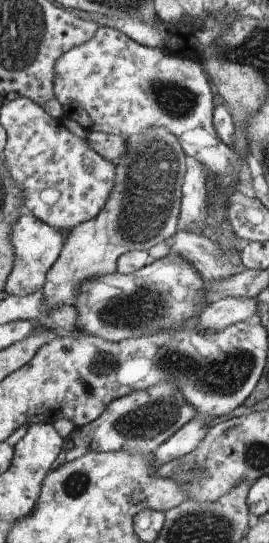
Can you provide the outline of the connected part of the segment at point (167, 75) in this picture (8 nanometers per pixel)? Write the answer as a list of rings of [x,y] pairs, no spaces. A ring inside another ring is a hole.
[[[100,27],[91,40],[75,46],[59,60],[55,72],[55,94],[66,117],[79,122],[89,132],[102,131],[129,138],[149,128],[167,128],[179,138],[179,145],[190,161],[205,164],[218,178],[231,178],[235,185],[245,186],[250,179],[246,162],[239,160],[231,147],[222,144],[215,133],[213,100],[207,81],[202,66],[195,60],[171,56],[159,48],[144,46],[119,30]]]

